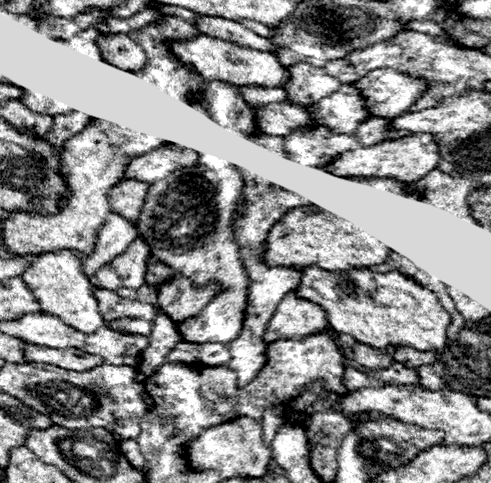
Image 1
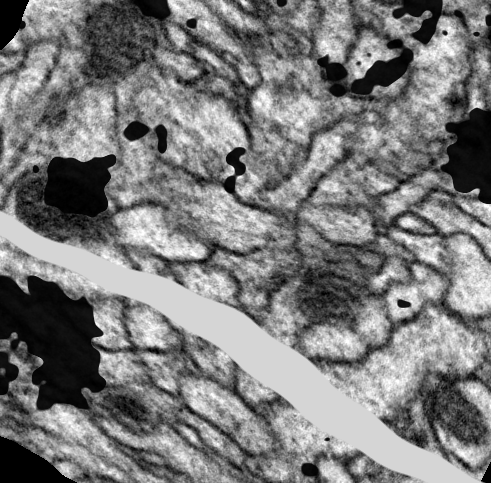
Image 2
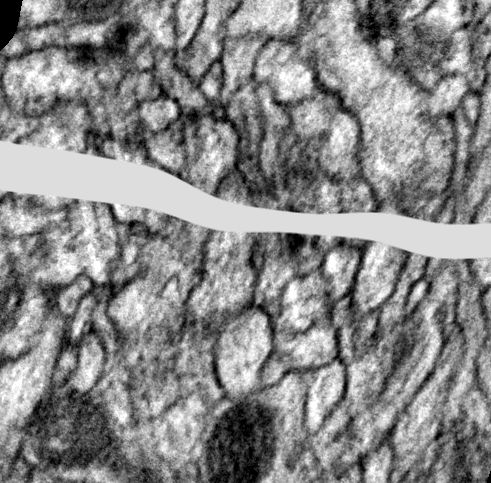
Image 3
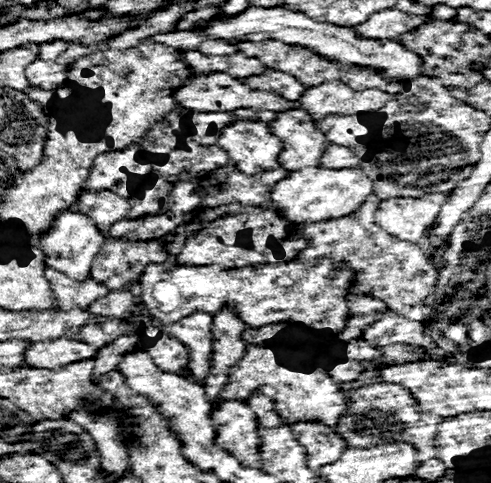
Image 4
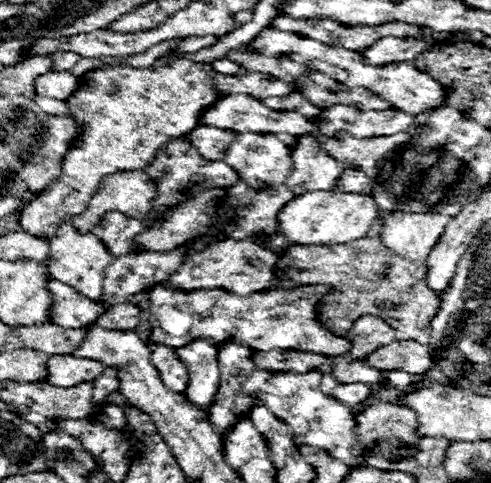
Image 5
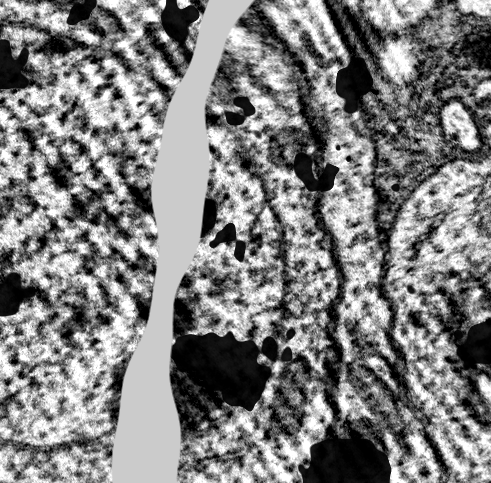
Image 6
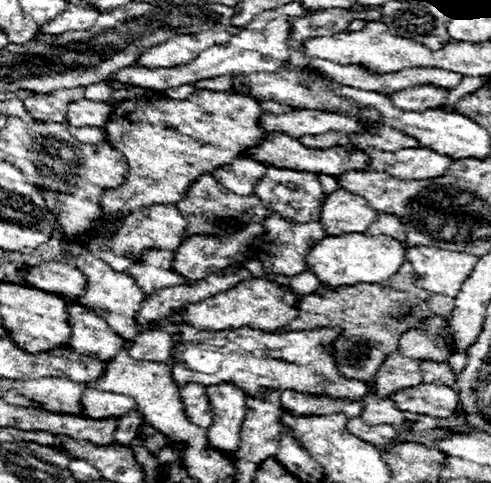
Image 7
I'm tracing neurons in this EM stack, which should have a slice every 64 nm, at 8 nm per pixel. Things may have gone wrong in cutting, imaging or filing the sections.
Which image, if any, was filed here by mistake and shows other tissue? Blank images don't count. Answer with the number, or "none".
6

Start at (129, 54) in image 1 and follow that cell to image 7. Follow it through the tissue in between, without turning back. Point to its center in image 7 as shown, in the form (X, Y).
(83, 112)

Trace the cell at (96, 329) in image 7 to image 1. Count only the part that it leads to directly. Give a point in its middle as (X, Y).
(111, 307)

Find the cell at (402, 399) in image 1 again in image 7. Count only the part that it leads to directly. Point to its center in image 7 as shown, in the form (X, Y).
(490, 460)

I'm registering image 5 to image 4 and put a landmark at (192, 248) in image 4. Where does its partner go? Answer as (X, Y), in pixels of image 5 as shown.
(201, 266)

